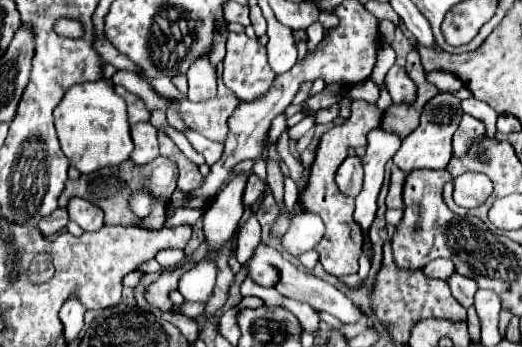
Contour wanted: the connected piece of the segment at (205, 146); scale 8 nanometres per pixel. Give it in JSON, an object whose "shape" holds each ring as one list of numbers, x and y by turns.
{"shape":[[185,129,183,135,189,139,189,143,193,145,193,149,205,157,207,165,213,165,215,161,219,161,221,153,223,153,223,145,221,145,221,143,209,141,209,139,205,139,203,135,199,135,199,133,195,133,195,131,189,131,189,129]]}

